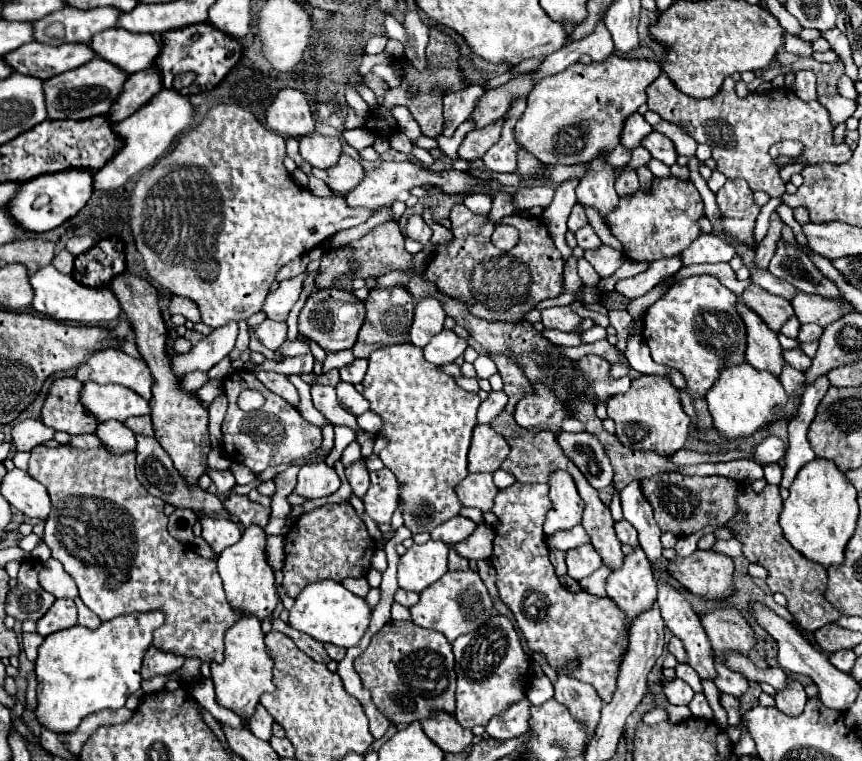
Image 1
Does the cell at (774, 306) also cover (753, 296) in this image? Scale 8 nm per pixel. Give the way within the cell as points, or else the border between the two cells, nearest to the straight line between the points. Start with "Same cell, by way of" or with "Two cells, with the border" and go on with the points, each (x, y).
Same cell, by way of (764, 297)

